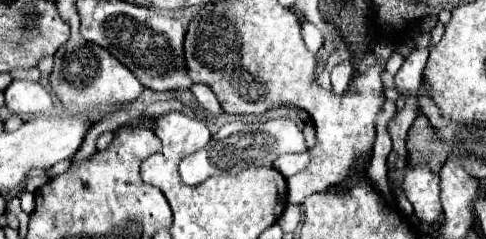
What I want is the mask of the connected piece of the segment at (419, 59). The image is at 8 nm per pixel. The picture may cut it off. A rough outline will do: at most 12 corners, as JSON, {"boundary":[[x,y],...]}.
{"boundary":[[414,49],[394,77],[396,89],[416,93],[428,49]]}

